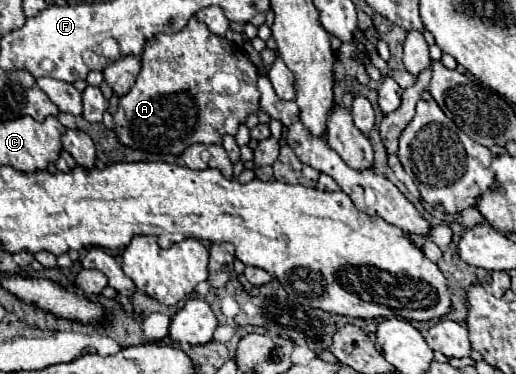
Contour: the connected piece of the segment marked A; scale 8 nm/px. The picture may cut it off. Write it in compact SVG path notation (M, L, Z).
M192 17L182 31L172 35L160 33L146 41L140 75L136 77L134 87L120 97L120 105L114 113L116 135L132 149L164 155L180 155L194 143L220 145L224 133L236 135L238 125L244 123L250 113L258 113L260 91L256 87L256 79L258 71L242 49L232 47L224 37L210 33L202 21Z

